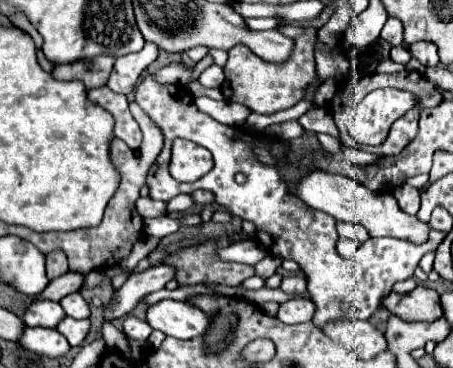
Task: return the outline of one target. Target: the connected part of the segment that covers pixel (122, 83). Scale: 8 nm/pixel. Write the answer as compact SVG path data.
M145 43L145 47L139 53L129 53L129 55L119 57L111 69L107 87L115 93L129 95L133 91L141 71L145 69L145 65L149 67L149 63L155 61L155 57L157 57L155 43Z

